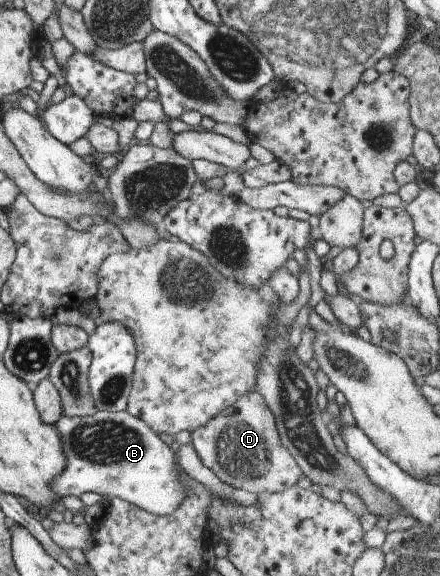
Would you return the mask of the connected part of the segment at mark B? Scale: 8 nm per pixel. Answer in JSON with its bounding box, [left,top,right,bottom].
[48,411,185,515]

